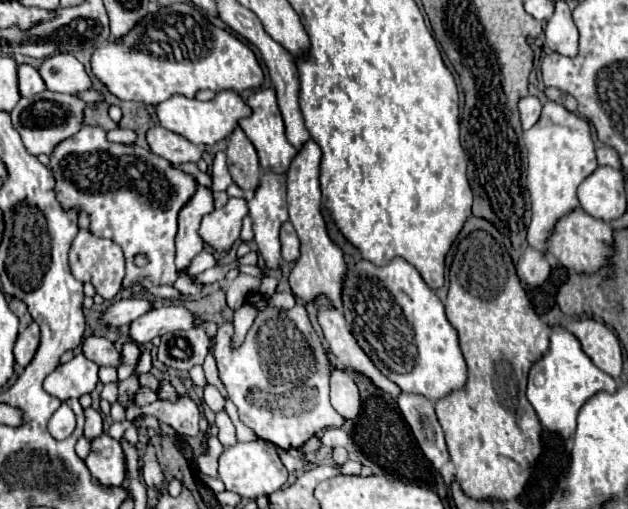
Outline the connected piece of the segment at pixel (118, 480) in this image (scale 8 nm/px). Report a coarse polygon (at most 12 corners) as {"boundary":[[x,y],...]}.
{"boundary":[[102,432],[90,444],[86,466],[106,486],[124,482],[120,442]]}

